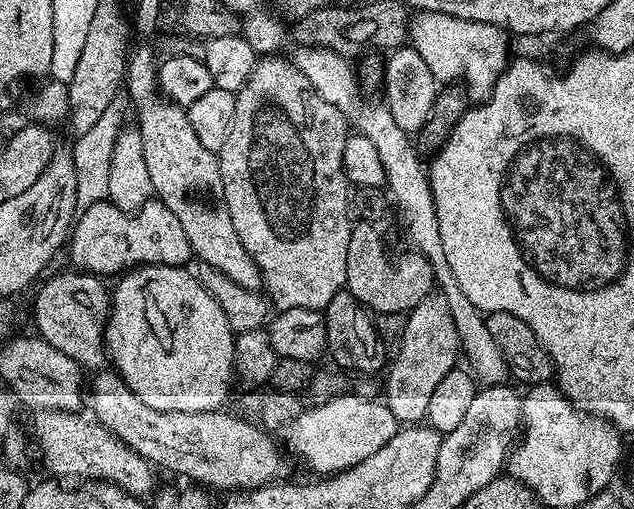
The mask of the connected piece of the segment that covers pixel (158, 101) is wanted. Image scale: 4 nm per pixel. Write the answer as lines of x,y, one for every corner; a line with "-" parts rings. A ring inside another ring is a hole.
143,49
130,54
125,90
131,97
134,116
139,116
137,132
143,144
145,167
149,167
149,183
154,196
166,209
173,211
173,215
177,215
177,223
181,223
189,239
192,254
233,279
233,283
252,291
262,290
265,285
263,274
249,251
241,247
241,239
237,239
237,231
233,231
229,207
221,196
223,184
218,156
209,152
201,139
197,139
186,108
159,92
156,66
151,66
151,57

